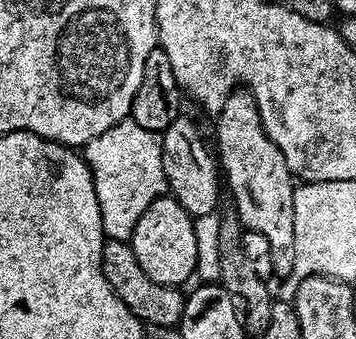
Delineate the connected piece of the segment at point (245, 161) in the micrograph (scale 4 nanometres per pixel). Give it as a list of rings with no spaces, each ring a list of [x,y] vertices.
[[[236,90],[225,102],[215,124],[219,139],[217,160],[225,173],[225,188],[231,191],[230,200],[239,214],[240,222],[248,232],[265,234],[273,253],[275,276],[291,276],[295,270],[295,211],[293,198],[297,187],[289,166],[263,129],[259,108],[250,92]]]

